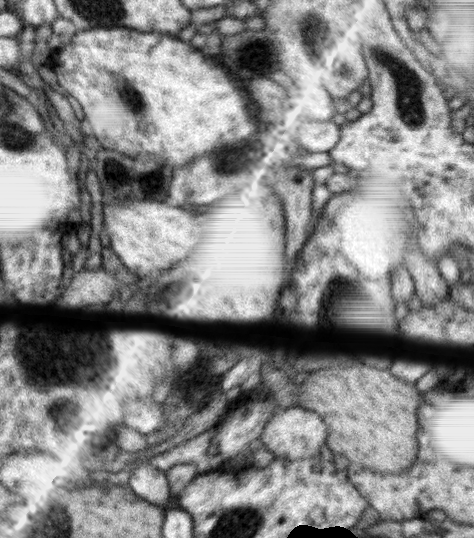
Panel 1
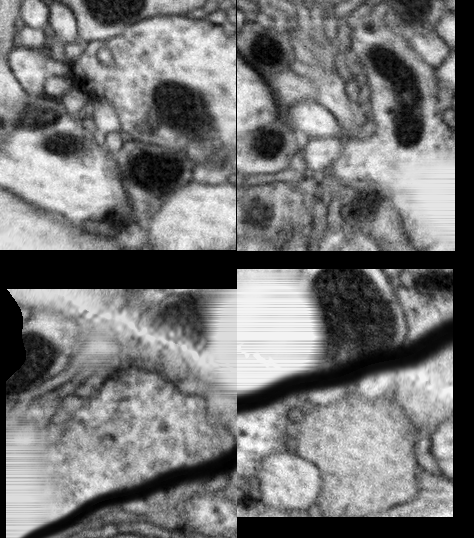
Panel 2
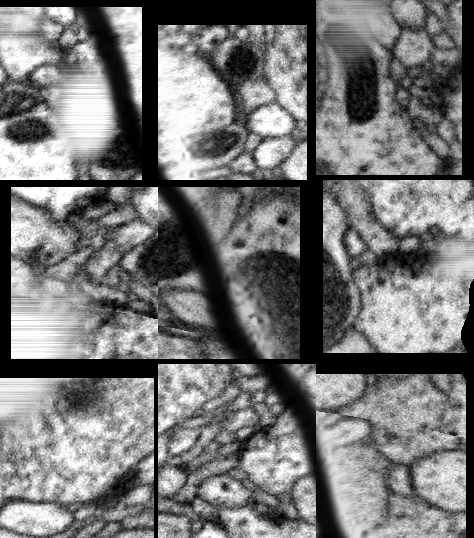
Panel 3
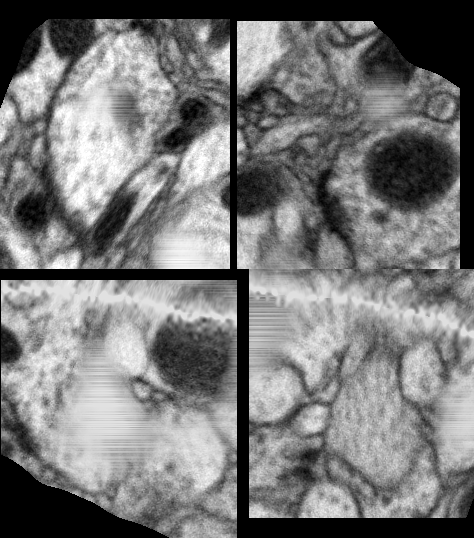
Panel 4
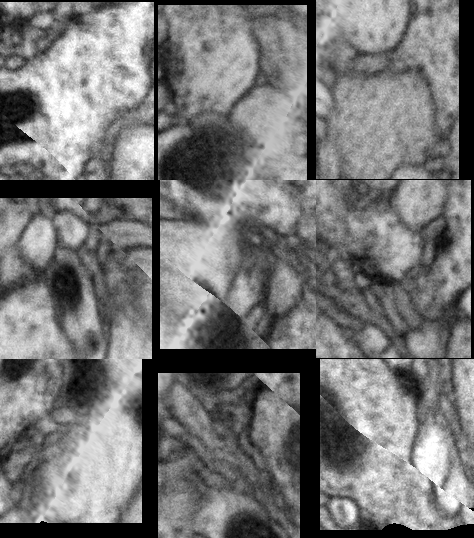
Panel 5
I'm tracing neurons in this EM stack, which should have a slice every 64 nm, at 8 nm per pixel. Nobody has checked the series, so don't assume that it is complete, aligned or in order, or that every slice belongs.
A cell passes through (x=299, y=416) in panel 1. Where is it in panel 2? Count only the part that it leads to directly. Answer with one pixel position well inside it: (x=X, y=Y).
(x=286, y=482)

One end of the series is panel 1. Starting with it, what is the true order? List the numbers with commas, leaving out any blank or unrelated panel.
1, 4, 5, 3, 2

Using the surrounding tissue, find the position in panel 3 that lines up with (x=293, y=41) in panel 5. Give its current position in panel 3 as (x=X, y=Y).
(x=411, y=404)

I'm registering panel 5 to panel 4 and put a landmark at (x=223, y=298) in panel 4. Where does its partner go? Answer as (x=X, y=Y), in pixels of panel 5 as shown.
(x=195, y=210)

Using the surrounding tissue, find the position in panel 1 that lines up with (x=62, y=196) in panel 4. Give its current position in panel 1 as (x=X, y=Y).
(x=233, y=84)

